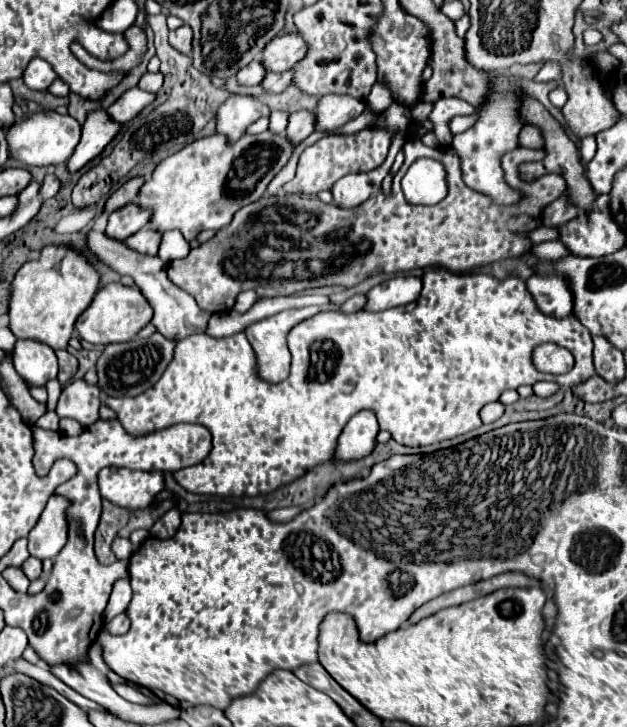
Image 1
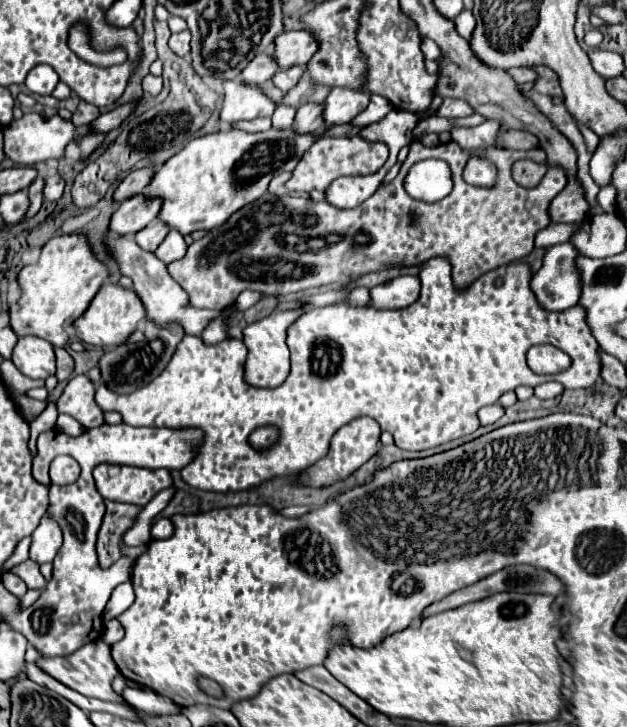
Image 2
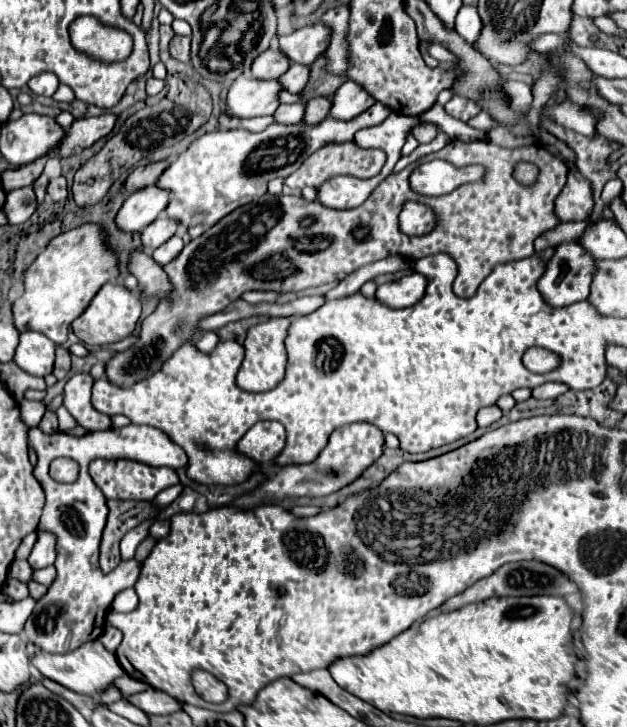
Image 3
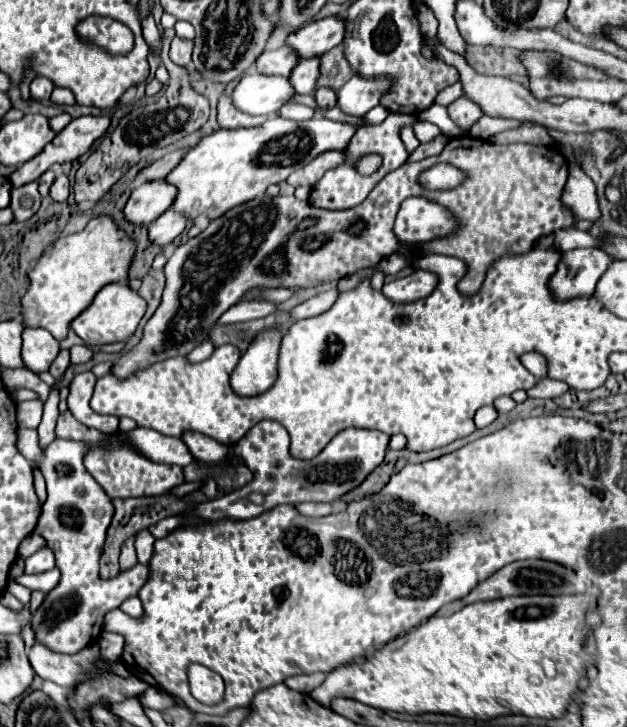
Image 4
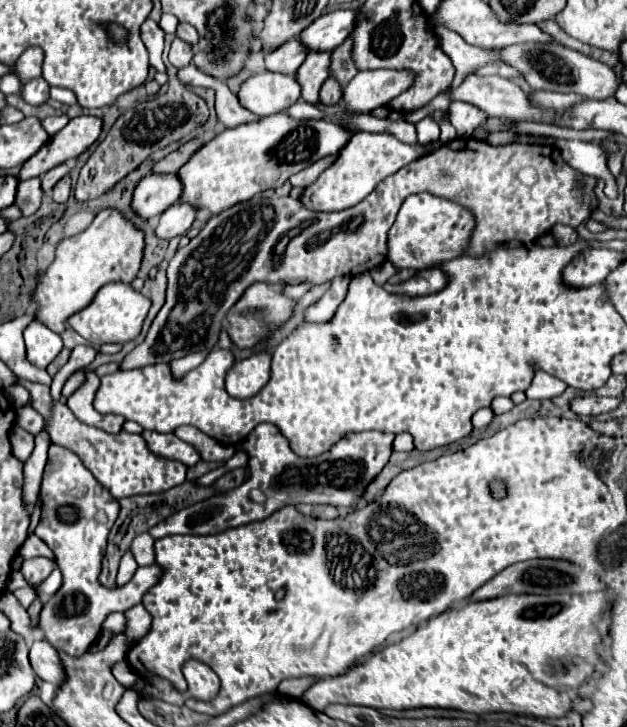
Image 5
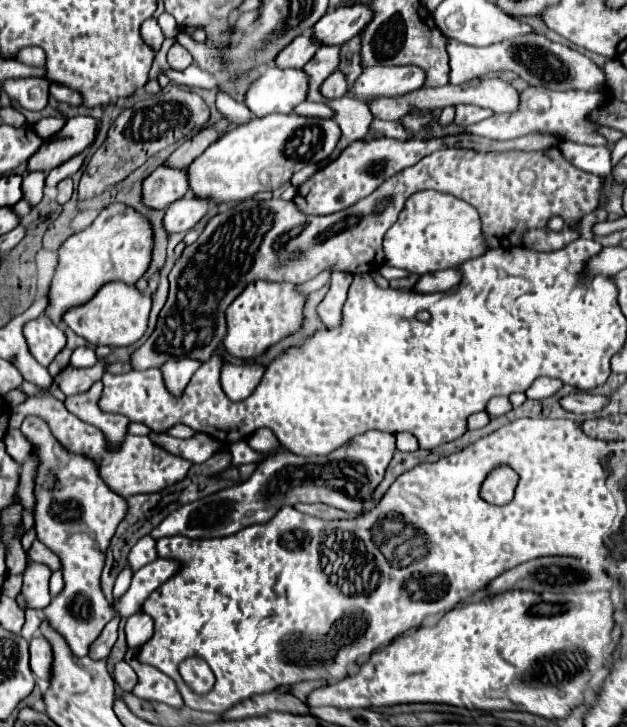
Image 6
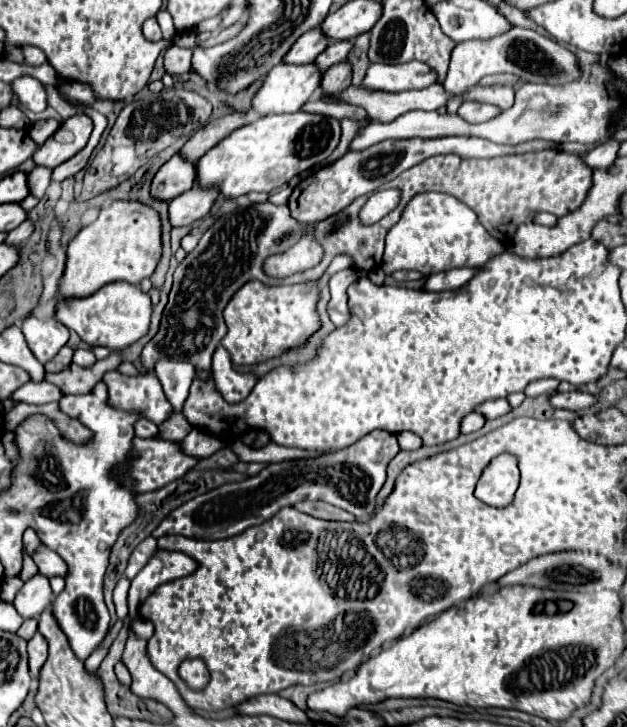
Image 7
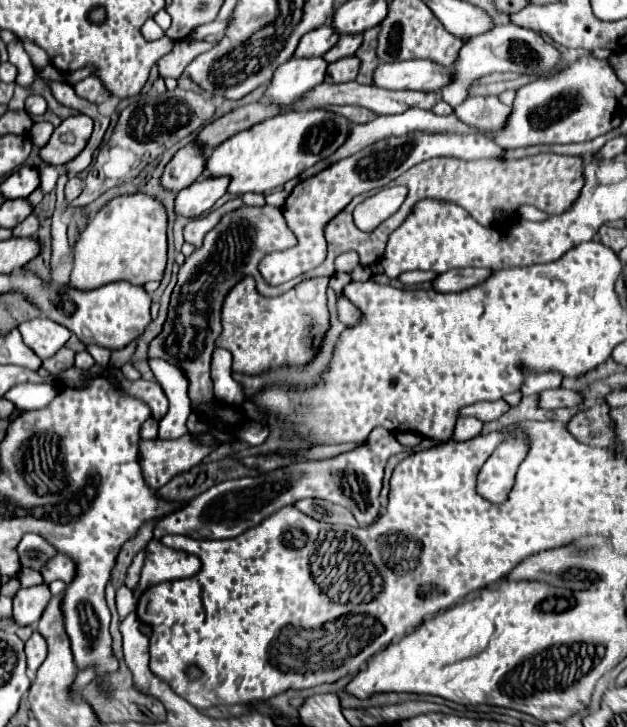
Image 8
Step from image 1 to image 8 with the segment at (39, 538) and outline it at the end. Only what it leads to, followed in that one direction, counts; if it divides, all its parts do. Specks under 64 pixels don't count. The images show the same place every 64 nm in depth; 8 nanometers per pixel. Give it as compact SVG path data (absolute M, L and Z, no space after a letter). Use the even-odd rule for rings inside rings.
M46 584L32 586L32 588L20 588L14 596L14 610L12 610L14 624L16 626L36 624L50 598L52 598L52 594Z

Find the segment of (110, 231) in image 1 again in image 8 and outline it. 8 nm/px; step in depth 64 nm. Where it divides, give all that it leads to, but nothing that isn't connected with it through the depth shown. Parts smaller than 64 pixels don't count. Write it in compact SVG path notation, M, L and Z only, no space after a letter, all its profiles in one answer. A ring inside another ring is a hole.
M190 142L188 146L180 148L176 156L168 162L160 182L164 188L178 192L190 186L194 180L198 180L204 174L204 168L206 168L204 148L196 142Z

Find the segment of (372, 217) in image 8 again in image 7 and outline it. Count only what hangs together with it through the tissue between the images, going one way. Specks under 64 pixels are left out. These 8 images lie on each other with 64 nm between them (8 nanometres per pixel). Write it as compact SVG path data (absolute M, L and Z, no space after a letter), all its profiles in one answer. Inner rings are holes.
M380 190L374 192L368 202L360 210L360 220L362 224L374 224L382 220L382 216L388 216L390 210L394 210L400 202L400 190Z

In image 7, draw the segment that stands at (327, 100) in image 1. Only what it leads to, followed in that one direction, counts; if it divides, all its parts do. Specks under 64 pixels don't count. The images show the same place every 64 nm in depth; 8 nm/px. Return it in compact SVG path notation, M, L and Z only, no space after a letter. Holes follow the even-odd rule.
M424 62L406 64L372 64L364 78L364 86L372 90L402 92L414 88L428 88L438 82L436 72Z

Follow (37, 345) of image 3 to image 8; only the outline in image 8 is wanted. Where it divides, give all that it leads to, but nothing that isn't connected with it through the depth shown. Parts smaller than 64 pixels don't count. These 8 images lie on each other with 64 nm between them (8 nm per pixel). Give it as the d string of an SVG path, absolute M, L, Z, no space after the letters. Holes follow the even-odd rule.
M34 318L18 326L22 340L44 360L54 356L72 336L72 332L48 318Z

